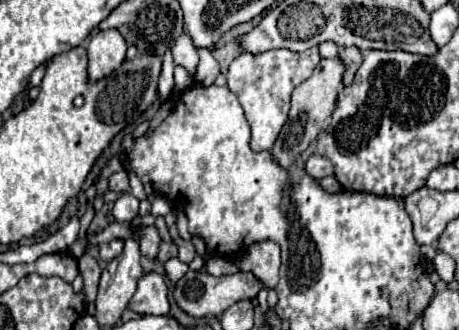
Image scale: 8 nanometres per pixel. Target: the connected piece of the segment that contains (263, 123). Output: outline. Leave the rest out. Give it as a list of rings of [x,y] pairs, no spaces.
[[[311,47],[303,53],[295,53],[289,49],[265,51],[259,55],[241,53],[227,71],[227,87],[237,95],[239,103],[245,109],[245,117],[251,125],[251,149],[253,151],[269,151],[287,121],[291,91],[313,75],[313,69],[319,65],[321,55],[317,47]]]

